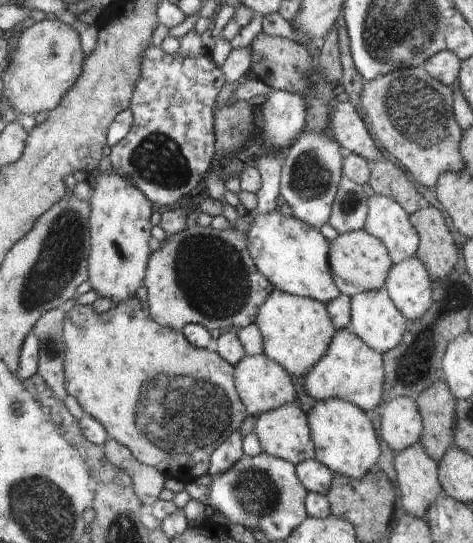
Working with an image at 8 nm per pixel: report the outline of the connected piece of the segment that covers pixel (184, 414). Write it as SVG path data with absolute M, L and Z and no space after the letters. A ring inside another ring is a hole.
M132 296L132 298L124 300L124 302L120 302L118 306L110 308L103 314L96 313L92 305L79 305L76 302L73 308L65 312L63 336L64 374L66 378L65 387L67 394L74 396L80 403L80 406L82 406L93 419L98 420L98 422L104 426L109 438L126 446L126 448L132 452L132 456L137 459L142 459L148 465L156 466L158 470L160 470L158 464L152 464L152 460L160 460L158 456L164 454L164 458L168 460L168 466L170 466L170 468L174 466L174 460L176 460L176 462L178 462L178 470L180 470L184 476L190 476L190 478L204 477L204 475L209 472L210 455L212 452L214 452L222 442L227 441L232 432L236 432L236 430L240 431L246 419L246 407L238 396L234 384L235 366L228 364L228 361L224 360L216 353L213 347L201 349L192 346L188 340L186 340L182 331L158 325L150 316L148 303L138 300L136 296Z

